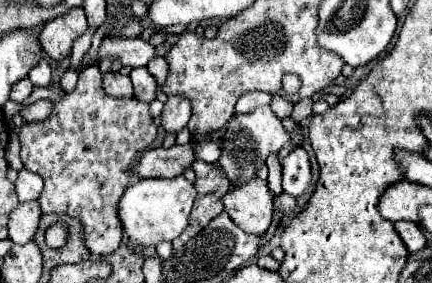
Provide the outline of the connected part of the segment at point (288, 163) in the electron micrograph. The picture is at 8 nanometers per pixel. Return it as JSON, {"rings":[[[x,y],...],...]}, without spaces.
{"rings":[[[295,147],[283,161],[283,191],[289,195],[303,195],[311,183],[311,163],[303,147]]]}

